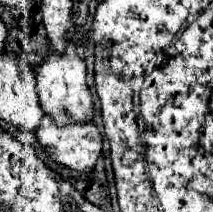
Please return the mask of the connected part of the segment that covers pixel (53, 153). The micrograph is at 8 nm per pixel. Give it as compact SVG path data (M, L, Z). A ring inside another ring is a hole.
M43 115L43 127L39 127L37 141L49 161L55 161L77 173L77 177L91 181L97 157L101 155L101 135L93 123L83 127L75 127L73 123L71 127L55 127L55 123Z

